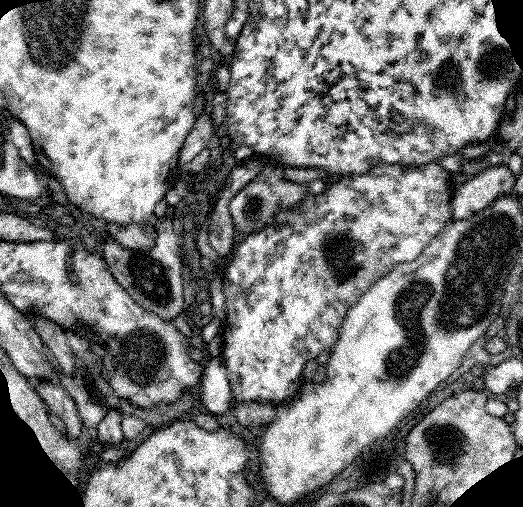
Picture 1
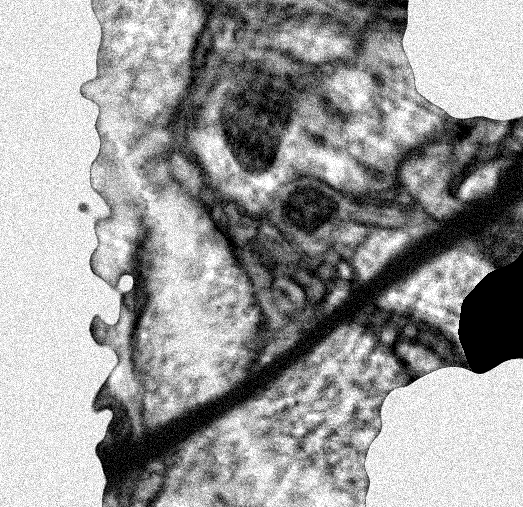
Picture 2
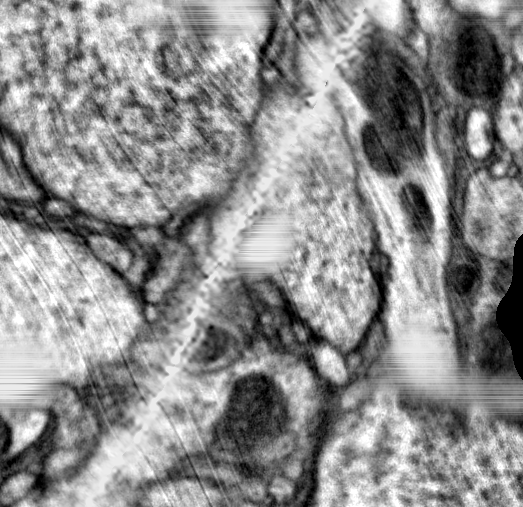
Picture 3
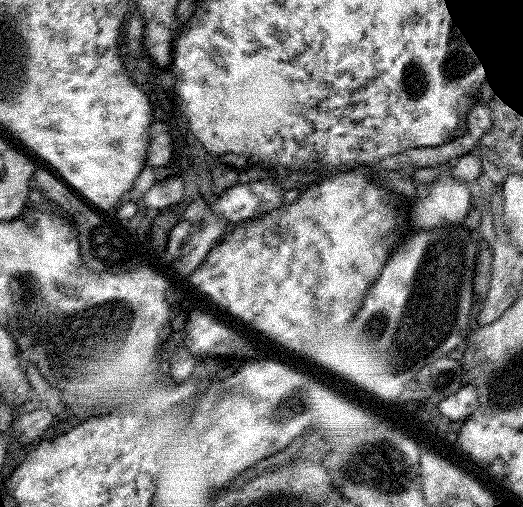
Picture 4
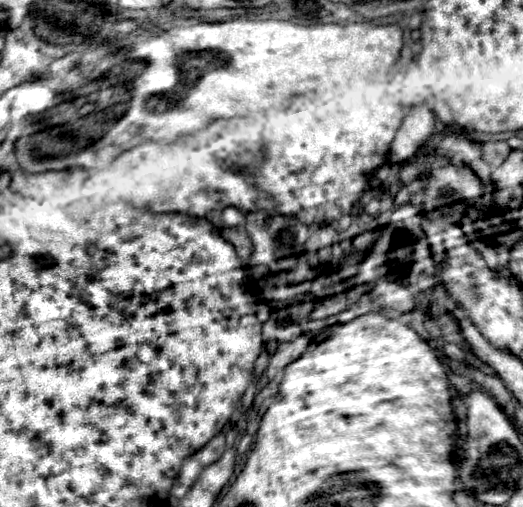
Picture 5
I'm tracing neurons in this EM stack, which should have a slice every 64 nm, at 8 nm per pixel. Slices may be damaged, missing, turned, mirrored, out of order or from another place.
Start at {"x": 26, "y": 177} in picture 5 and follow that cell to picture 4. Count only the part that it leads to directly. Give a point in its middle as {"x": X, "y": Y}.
{"x": 449, "y": 202}

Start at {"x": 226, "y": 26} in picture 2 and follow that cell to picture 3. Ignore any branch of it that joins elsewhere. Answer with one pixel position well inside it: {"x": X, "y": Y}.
{"x": 280, "y": 490}

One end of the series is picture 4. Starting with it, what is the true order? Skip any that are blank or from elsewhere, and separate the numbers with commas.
4, 2, 3, 1, 5

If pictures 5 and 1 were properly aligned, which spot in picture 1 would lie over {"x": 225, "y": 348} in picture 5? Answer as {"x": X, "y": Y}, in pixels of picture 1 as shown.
{"x": 260, "y": 107}

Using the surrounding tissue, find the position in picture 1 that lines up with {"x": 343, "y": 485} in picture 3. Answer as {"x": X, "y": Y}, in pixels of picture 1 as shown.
{"x": 147, "y": 474}

